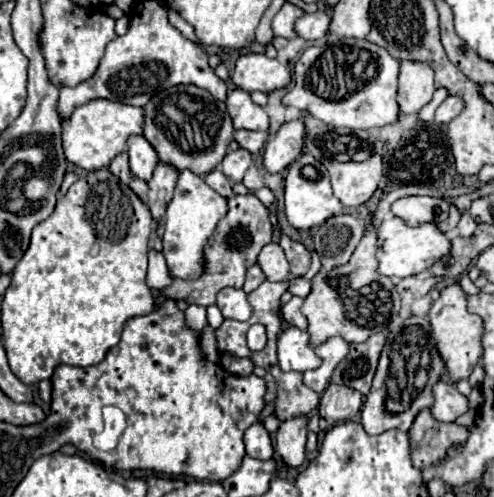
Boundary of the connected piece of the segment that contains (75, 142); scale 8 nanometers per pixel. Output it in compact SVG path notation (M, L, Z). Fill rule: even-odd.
M92 99L80 107L74 109L74 113L68 119L62 119L62 147L64 155L70 163L86 169L96 171L126 151L126 139L130 135L142 133L142 121L144 121L144 109L124 105L118 101L108 99Z

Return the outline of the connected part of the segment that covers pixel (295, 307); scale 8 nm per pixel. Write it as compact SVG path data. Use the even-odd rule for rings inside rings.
M292 297L292 299L282 307L282 313L284 313L284 319L286 319L288 325L294 325L294 327L306 331L308 323L306 323L306 317L302 315L302 311L300 311L302 303L304 303L304 301L302 301L300 297Z

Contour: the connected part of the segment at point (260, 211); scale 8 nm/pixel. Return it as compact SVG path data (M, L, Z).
M234 195L234 197L230 197L228 205L230 205L230 209L228 209L226 217L220 221L220 225L216 227L216 233L210 237L210 241L206 245L204 275L194 281L174 279L174 283L158 295L158 303L162 299L182 299L186 303L196 303L196 305L208 307L208 305L216 303L216 293L220 289L224 289L224 287L242 289L246 269L256 263L256 257L262 251L262 247L272 241L272 223L270 223L270 213L268 213L266 205L254 195Z

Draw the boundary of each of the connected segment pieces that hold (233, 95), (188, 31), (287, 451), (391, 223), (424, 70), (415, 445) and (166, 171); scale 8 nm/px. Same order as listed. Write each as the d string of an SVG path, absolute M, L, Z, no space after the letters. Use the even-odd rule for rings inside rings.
M242 89L230 91L226 99L226 107L228 107L228 115L232 117L234 129L252 129L252 131L268 129L266 111L252 101L248 91Z
M168 9L168 19L172 21L172 25L176 25L176 29L178 29L186 39L190 39L190 41L196 41L196 43L198 43L198 37L196 37L196 33L194 33L192 25L188 25L180 15L176 15L174 11L170 11L170 9Z
M306 417L280 423L276 433L276 453L288 467L298 467L306 459Z
M388 217L380 223L378 229L378 261L380 261L380 273L386 277L412 277L426 269L430 269L440 257L448 255L452 249L452 243L444 231L438 229L436 223L422 223L418 227L406 225L400 217Z
M400 61L398 105L404 115L420 111L434 93L434 71L422 61Z
M422 409L410 429L412 465L416 465L416 469L438 465L448 457L450 447L464 443L468 435L466 427L458 423L440 423L428 409Z
M158 163L158 167L154 169L152 181L148 181L148 207L152 211L152 217L158 219L158 235L162 233L162 223L164 223L164 211L168 201L172 199L174 193L174 185L176 185L176 169L170 163Z

